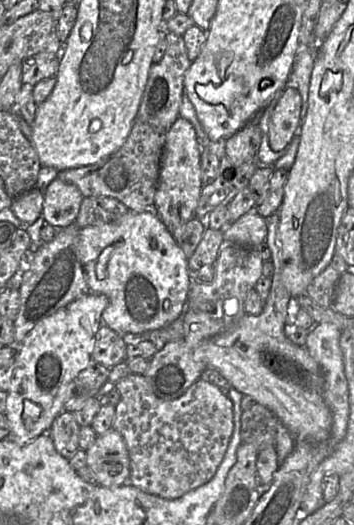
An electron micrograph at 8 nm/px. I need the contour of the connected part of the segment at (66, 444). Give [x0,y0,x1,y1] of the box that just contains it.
[48,411,79,460]

